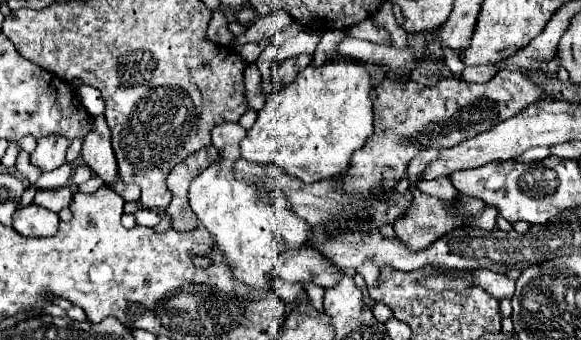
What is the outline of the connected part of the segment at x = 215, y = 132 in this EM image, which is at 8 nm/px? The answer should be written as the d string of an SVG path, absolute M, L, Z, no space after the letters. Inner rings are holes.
M223 122L211 130L211 144L219 152L219 158L191 182L189 204L199 222L211 232L225 260L233 268L233 276L253 288L269 290L267 278L273 272L273 264L281 250L301 248L309 238L311 226L297 218L281 190L263 194L259 184L235 178L235 162L239 158L239 142L247 130L235 122Z

